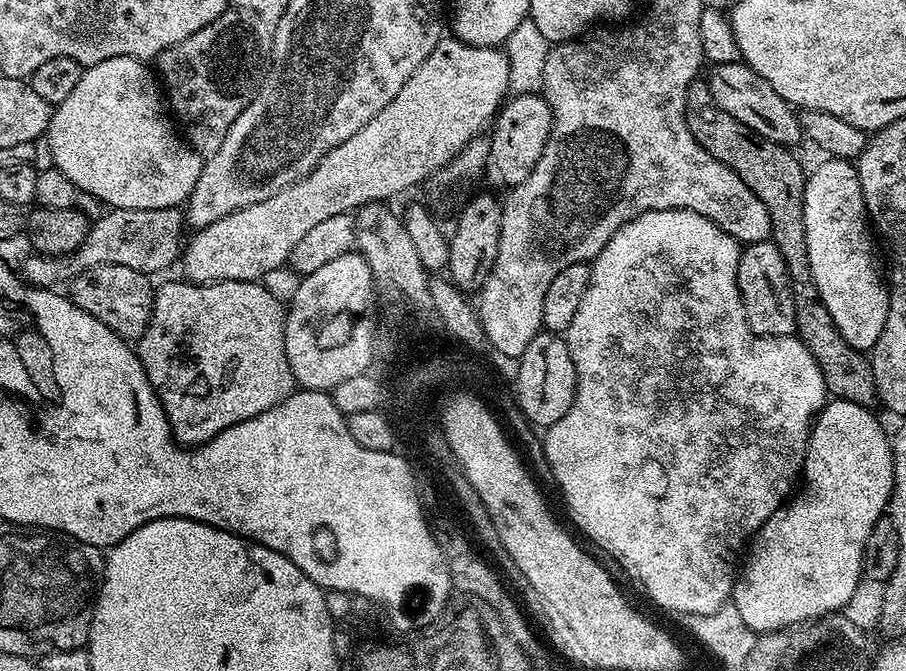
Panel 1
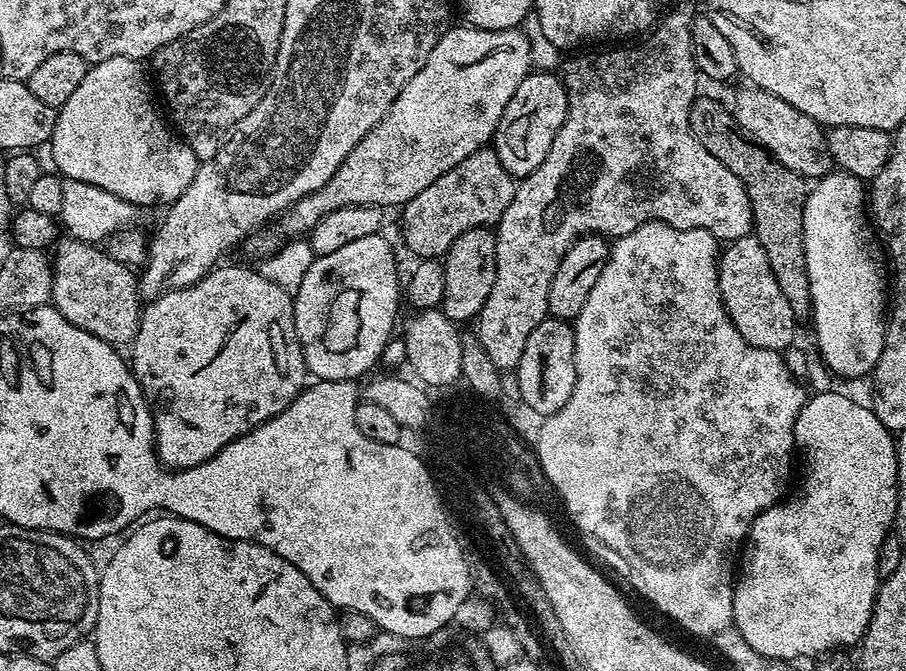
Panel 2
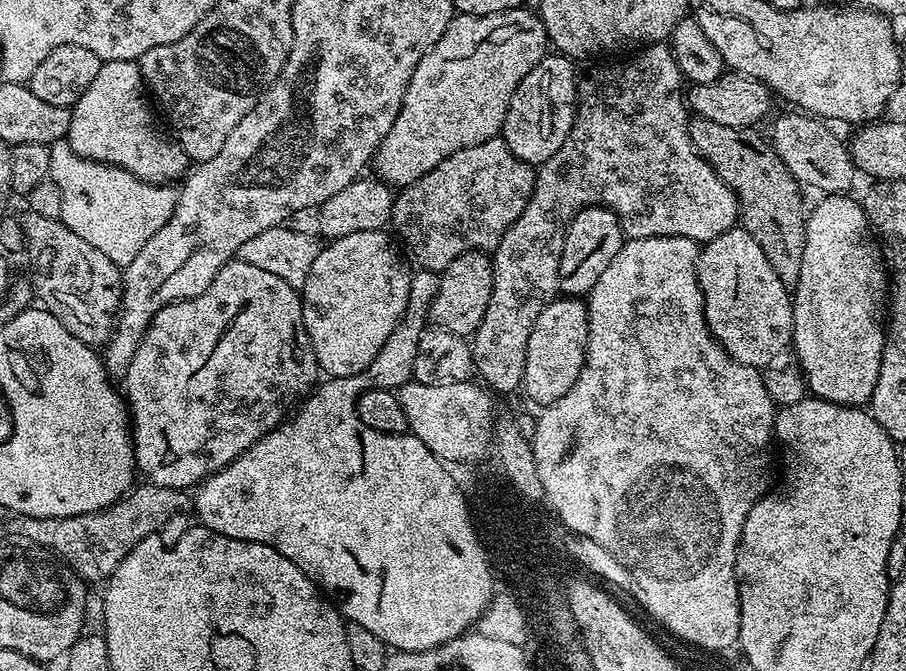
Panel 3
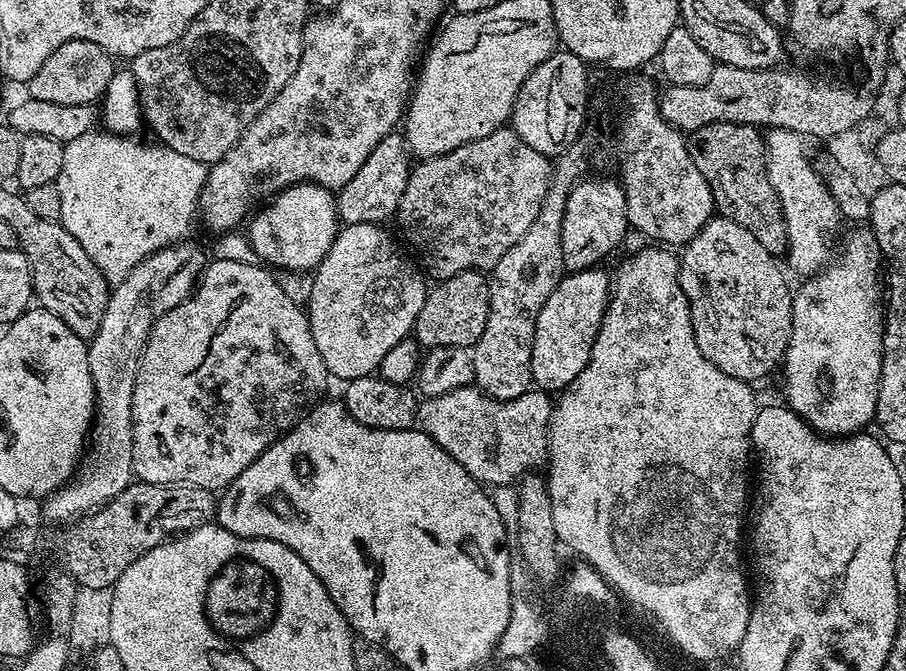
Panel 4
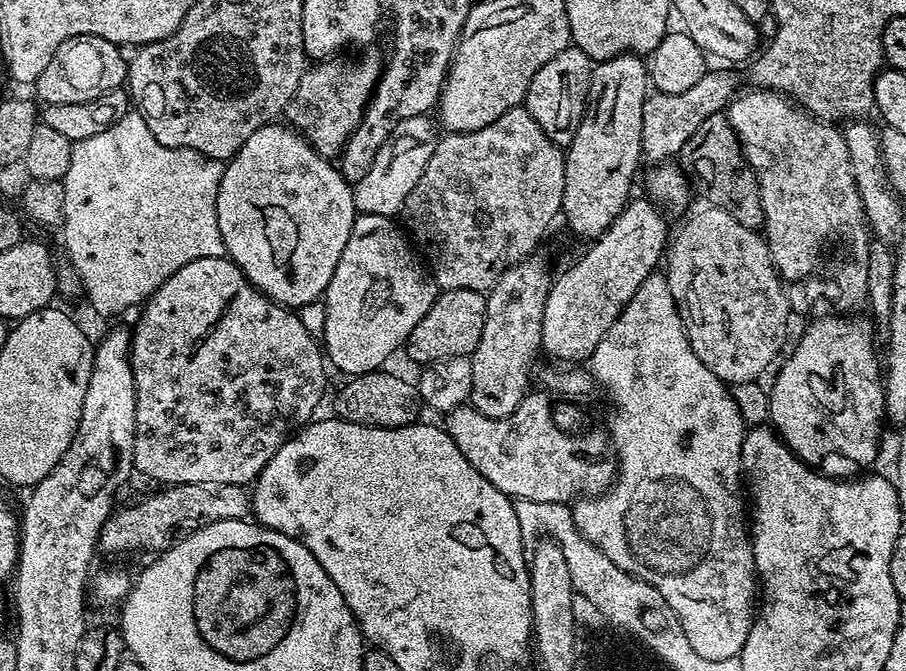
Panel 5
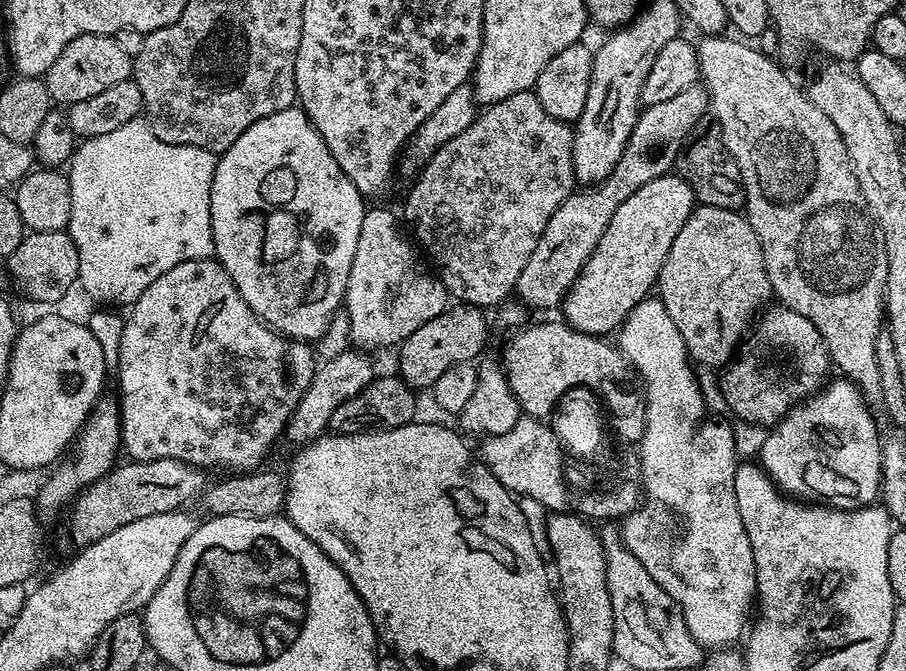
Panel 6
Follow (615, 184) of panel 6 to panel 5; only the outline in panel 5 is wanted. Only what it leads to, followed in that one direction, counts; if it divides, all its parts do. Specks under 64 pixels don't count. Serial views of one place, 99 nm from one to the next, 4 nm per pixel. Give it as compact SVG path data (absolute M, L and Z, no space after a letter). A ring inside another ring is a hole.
M709 70L698 83L682 90L682 94L666 94L653 91L642 106L642 156L648 162L664 162L679 157L680 152L690 142L694 130L711 116L719 116L736 99L736 76L732 72Z

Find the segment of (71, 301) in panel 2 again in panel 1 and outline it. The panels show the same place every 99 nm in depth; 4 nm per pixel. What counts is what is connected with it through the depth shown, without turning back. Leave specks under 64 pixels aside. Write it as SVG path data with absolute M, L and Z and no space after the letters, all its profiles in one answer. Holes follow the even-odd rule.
M94 266L82 274L78 274L70 282L70 298L86 314L94 314L98 322L110 326L114 334L129 342L139 341L146 330L152 313L152 297L154 284L149 277L138 270L130 270L130 266Z

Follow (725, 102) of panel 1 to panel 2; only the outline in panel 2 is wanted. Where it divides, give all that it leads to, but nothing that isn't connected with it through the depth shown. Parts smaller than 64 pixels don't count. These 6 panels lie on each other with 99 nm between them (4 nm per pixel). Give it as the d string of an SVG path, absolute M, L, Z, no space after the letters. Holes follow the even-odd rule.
M744 86L732 105L732 113L740 128L787 169L794 170L806 180L817 180L828 174L832 163L823 127L784 99L755 86Z

